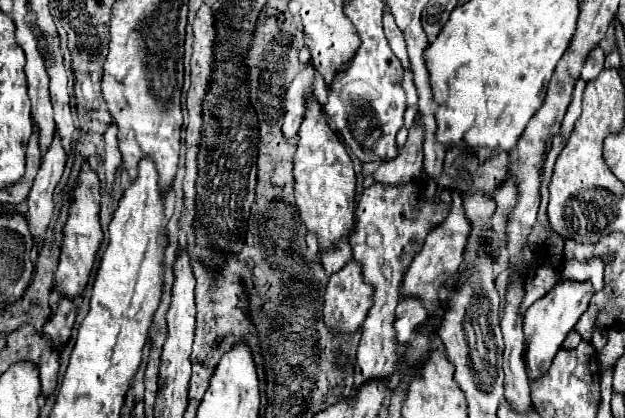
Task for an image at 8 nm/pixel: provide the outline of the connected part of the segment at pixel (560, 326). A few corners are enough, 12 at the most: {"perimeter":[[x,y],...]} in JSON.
{"perimeter":[[558,282],[524,314],[526,370],[542,378],[588,308],[590,282]]}

